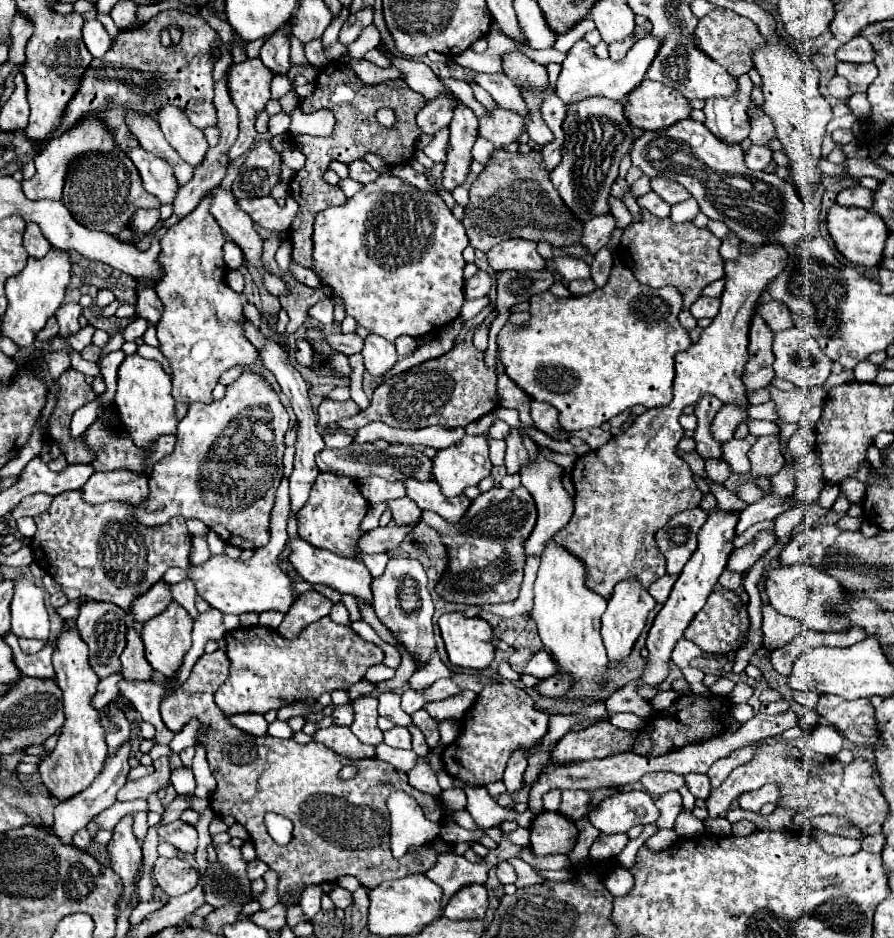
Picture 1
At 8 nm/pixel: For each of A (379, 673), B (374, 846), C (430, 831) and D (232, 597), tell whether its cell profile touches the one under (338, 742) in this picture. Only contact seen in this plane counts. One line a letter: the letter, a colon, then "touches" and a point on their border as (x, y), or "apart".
A: apart
B: touches (342, 754)
C: apart
D: apart

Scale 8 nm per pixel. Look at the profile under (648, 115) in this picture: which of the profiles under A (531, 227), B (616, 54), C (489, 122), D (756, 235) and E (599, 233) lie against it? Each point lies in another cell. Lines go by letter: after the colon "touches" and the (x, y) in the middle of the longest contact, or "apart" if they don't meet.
A: apart
B: apart
C: apart
D: touches (665, 128)
E: apart

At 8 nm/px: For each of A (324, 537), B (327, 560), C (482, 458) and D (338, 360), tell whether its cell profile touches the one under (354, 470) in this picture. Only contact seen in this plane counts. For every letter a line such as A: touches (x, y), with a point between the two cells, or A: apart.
A: touches (339, 474)
B: apart
C: touches (432, 469)
D: apart

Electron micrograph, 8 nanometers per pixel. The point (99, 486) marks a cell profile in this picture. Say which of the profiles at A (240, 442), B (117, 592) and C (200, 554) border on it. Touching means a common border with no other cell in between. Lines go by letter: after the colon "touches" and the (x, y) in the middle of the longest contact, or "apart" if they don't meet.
A: touches (147, 494)
B: touches (102, 502)
C: apart

